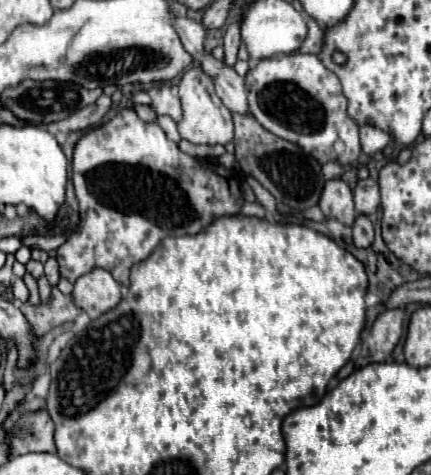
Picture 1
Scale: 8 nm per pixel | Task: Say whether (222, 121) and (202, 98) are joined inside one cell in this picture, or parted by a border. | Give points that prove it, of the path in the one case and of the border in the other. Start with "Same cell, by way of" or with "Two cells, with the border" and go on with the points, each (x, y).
Same cell, by way of (212, 111)

